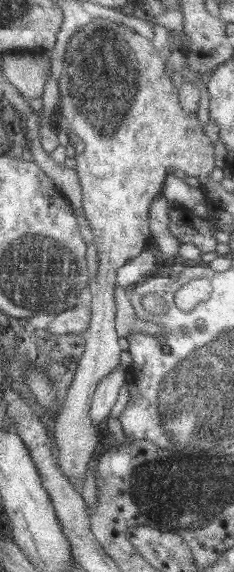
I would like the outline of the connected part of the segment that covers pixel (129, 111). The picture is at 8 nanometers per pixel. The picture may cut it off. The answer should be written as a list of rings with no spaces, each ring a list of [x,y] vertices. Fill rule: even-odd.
[[[95,18],[90,21],[87,25],[76,30],[76,33],[72,34],[70,37],[68,45],[66,46],[63,63],[62,72],[57,75],[57,84],[59,89],[59,103],[61,115],[64,119],[68,121],[68,128],[74,135],[77,135],[84,145],[83,150],[75,155],[74,160],[76,160],[76,166],[74,171],[78,177],[78,183],[80,183],[81,191],[81,209],[83,209],[83,215],[87,221],[87,225],[90,228],[92,234],[92,244],[95,247],[96,257],[98,258],[98,266],[96,269],[96,277],[90,278],[87,281],[88,291],[90,291],[90,309],[91,309],[91,320],[89,326],[85,332],[85,346],[82,357],[79,360],[76,372],[74,372],[74,378],[72,379],[71,385],[68,387],[68,392],[66,393],[66,398],[64,402],[59,406],[57,416],[55,418],[55,425],[53,427],[54,433],[54,445],[56,445],[56,458],[55,464],[60,467],[60,471],[65,475],[67,480],[76,487],[76,490],[80,490],[84,479],[86,479],[86,465],[92,460],[92,451],[96,447],[96,436],[98,435],[97,429],[92,425],[89,417],[90,403],[92,402],[92,397],[94,391],[96,391],[96,385],[98,381],[105,377],[114,369],[118,367],[119,355],[120,355],[120,345],[118,345],[118,337],[115,332],[115,301],[113,298],[113,291],[116,283],[116,270],[122,267],[127,261],[130,261],[133,257],[136,257],[151,241],[151,233],[149,232],[148,225],[148,206],[152,201],[152,198],[156,194],[160,194],[163,188],[164,178],[168,175],[168,169],[180,169],[188,177],[195,177],[200,180],[205,180],[208,178],[208,173],[214,169],[214,157],[213,157],[213,144],[208,140],[202,126],[198,124],[196,120],[195,113],[186,113],[179,104],[178,92],[174,86],[172,86],[172,81],[170,76],[163,67],[163,61],[157,54],[153,43],[148,39],[142,37],[138,33],[134,32],[132,29],[128,29],[120,23],[112,23],[103,18]]]

